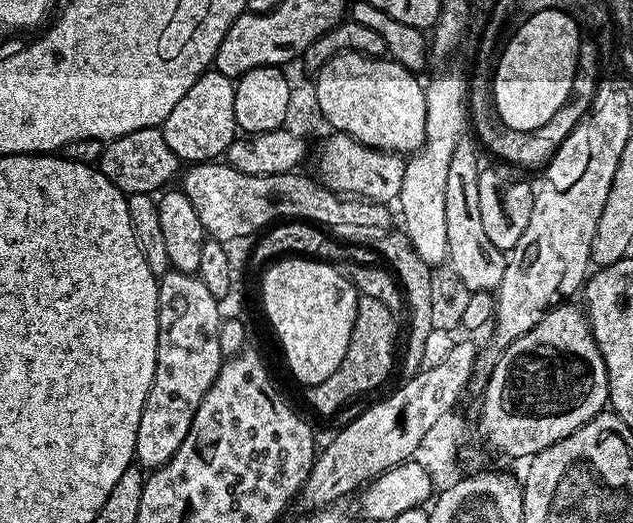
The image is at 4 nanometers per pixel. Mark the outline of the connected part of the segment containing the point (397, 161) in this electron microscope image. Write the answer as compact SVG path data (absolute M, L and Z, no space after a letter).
M332 132L329 135L329 138L320 146L320 159L316 162L317 172L315 171L315 173L318 175L319 181L338 194L368 198L371 202L392 204L399 199L402 192L402 180L406 176L406 162L401 155L393 154L391 150L376 150L373 146L357 142L355 138L351 138L343 132Z

